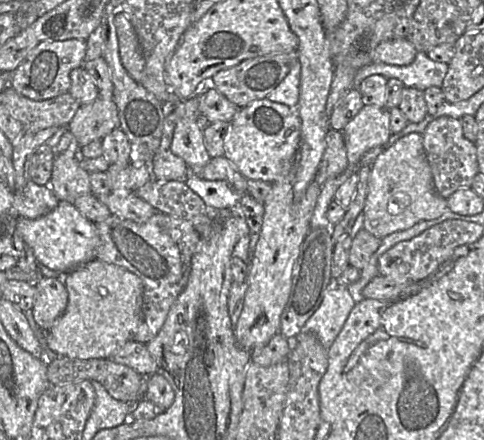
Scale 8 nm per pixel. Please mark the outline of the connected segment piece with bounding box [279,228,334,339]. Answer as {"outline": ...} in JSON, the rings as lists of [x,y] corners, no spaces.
{"outline":[[[332,228],[311,229],[301,245],[292,273],[289,298],[280,318],[279,332],[286,339],[297,338],[308,319],[320,306],[332,279],[333,253]]]}

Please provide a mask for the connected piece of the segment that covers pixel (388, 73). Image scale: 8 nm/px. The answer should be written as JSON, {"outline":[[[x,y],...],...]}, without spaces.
{"outline":[[[416,52],[412,63],[407,66],[396,66],[384,63],[371,63],[359,69],[353,80],[356,88],[367,77],[381,75],[386,79],[397,79],[404,87],[424,91],[430,87],[441,88],[448,71],[448,64],[431,60],[426,53]]]}

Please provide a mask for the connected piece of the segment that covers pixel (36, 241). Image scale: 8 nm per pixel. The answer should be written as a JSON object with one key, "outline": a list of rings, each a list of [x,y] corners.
{"outline":[[[60,201],[54,210],[40,218],[18,218],[17,231],[27,248],[33,251],[39,267],[58,273],[67,273],[95,260],[100,244],[96,224],[85,218],[74,205],[66,201]]]}

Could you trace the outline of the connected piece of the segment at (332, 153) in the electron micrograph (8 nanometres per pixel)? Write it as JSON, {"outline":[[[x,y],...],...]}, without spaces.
{"outline":[[[330,129],[325,137],[325,150],[315,180],[322,186],[349,167],[342,131]]]}

